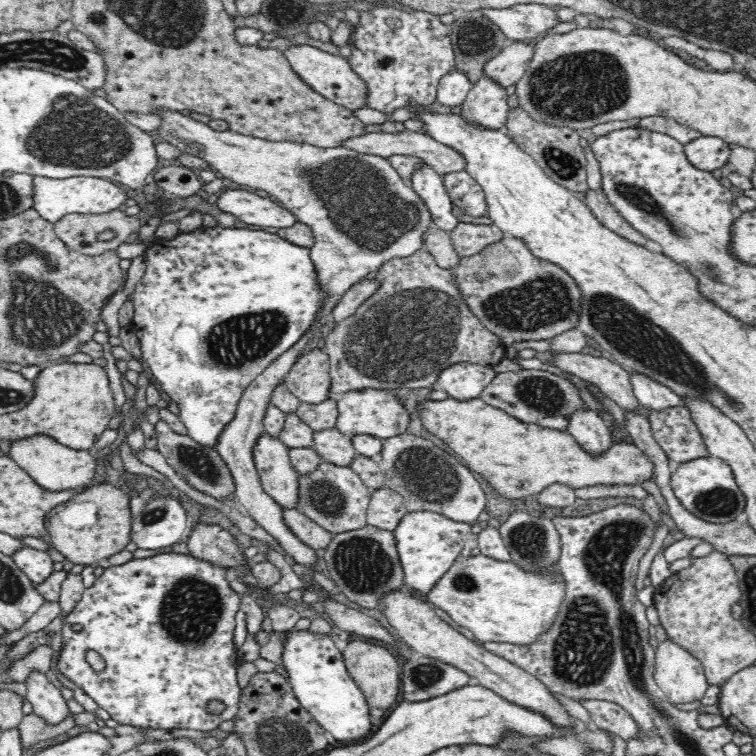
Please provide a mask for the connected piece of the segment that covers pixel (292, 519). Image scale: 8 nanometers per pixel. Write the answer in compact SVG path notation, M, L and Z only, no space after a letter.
M282 506L282 517L288 529L303 543L312 549L326 548L331 544L333 534L327 532L297 508Z

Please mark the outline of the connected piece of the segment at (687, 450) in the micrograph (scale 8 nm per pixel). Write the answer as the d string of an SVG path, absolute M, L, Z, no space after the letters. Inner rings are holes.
M684 405L651 411L646 419L650 421L652 437L671 460L682 463L709 455L702 435Z

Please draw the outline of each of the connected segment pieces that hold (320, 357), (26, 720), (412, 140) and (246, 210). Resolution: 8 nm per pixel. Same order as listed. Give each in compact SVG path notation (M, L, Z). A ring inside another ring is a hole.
M322 348L300 354L284 378L286 386L301 403L320 404L330 397L330 357Z
M31 713L24 715L17 728L19 729L20 737L22 737L22 744L28 750L40 740L48 740L58 736L58 734L64 734L66 730L70 730L76 725L74 714L68 714L64 720L60 720L56 724L49 724L41 716Z
M404 129L400 132L371 132L349 138L343 142L343 146L361 152L362 154L377 154L384 158L388 158L394 155L408 155L411 157L418 157L422 159L425 164L430 165L440 176L448 174L448 172L458 172L458 170L464 170L464 157L456 150L440 143L436 142L433 138L430 138L424 133L410 131Z
M222 188L216 206L246 224L255 224L264 229L266 226L284 228L297 221L289 210L269 198L243 189Z

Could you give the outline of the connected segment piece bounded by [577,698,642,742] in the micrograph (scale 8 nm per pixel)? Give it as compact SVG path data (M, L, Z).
M578 698L577 701L588 711L592 727L610 730L626 742L642 738L637 721L622 708L622 705L609 700L588 700L588 698Z

